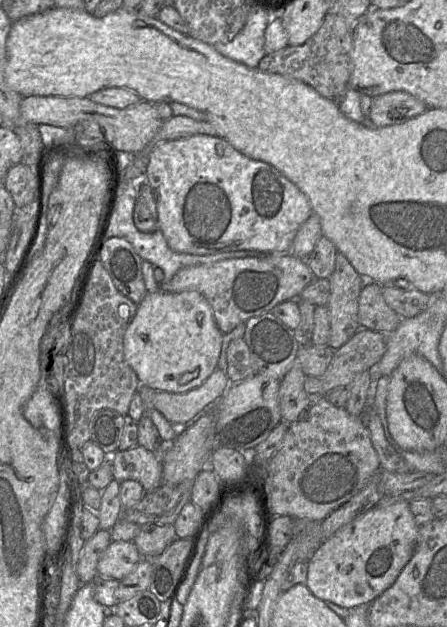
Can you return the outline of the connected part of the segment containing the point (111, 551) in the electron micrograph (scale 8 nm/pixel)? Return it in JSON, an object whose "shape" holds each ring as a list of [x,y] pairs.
{"shape":[[[112,541],[98,562],[98,576],[121,581],[135,569],[142,559],[143,555],[134,542]]]}

